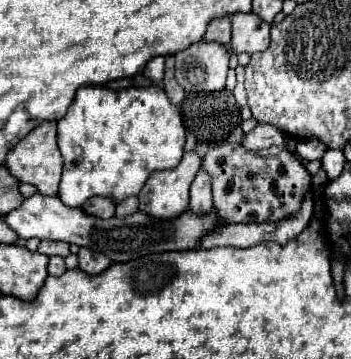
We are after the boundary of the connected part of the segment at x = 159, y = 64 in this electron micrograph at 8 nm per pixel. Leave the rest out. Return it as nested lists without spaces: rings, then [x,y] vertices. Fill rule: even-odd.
[[[153,58],[147,62],[145,66],[145,72],[143,72],[147,78],[151,78],[153,82],[161,82],[163,80],[163,58]]]

